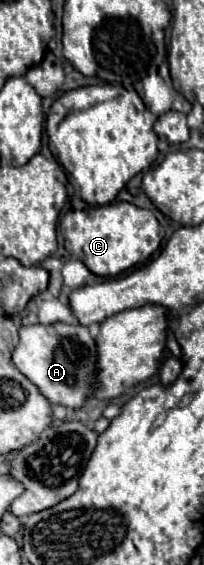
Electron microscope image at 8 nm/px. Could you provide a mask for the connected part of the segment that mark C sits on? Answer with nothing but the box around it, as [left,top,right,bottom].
[60,203,160,277]

